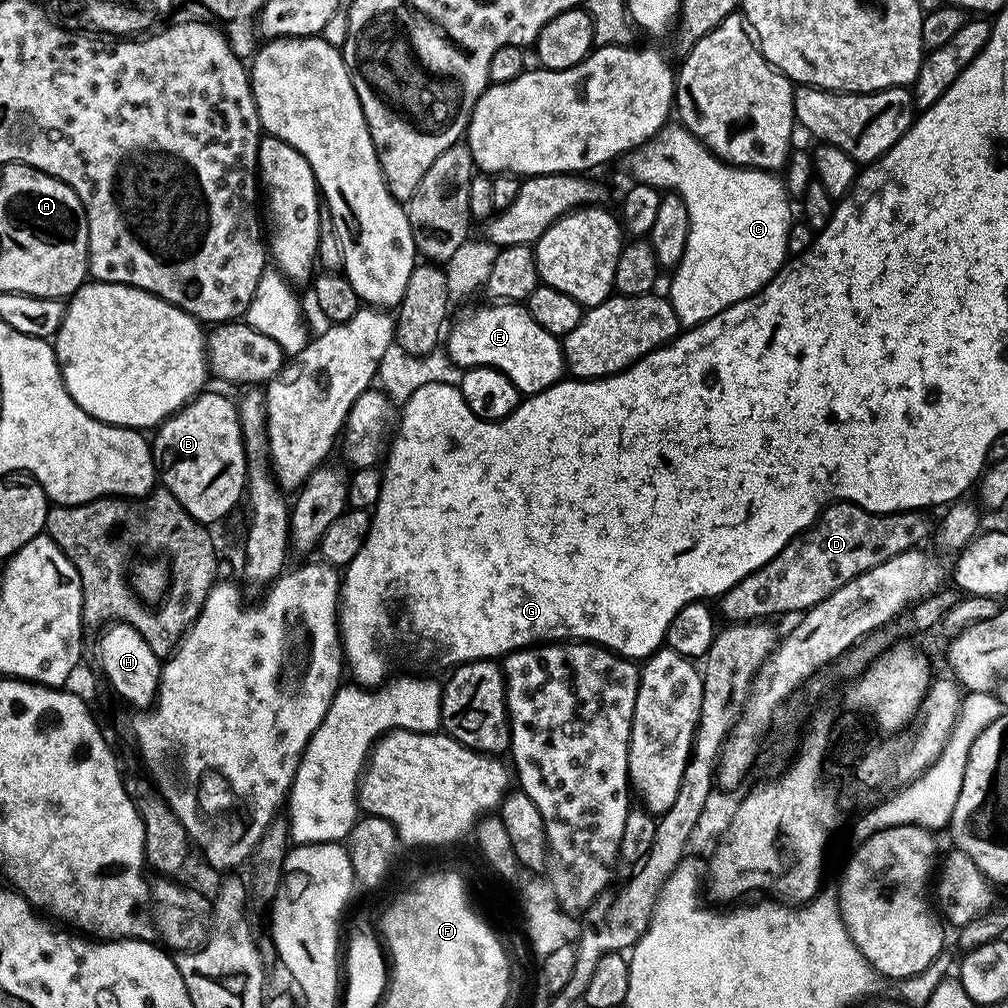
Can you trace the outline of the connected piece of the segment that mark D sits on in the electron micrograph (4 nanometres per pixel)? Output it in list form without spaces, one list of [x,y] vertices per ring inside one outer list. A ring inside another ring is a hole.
[[[841,500],[839,502],[833,502],[824,511],[820,513],[820,517],[816,519],[815,524],[808,528],[805,532],[800,533],[785,546],[778,554],[774,554],[774,558],[770,558],[770,562],[766,562],[766,566],[762,566],[758,570],[754,570],[750,574],[746,574],[746,578],[742,578],[742,582],[738,582],[734,586],[730,586],[730,590],[726,590],[721,596],[718,597],[718,604],[720,604],[719,615],[725,616],[725,621],[734,624],[747,624],[749,622],[764,622],[769,618],[776,618],[772,616],[780,616],[783,612],[796,612],[795,614],[803,614],[808,611],[809,608],[813,608],[818,602],[822,602],[826,598],[830,598],[830,594],[834,594],[834,590],[842,590],[842,586],[846,586],[846,582],[850,582],[854,578],[858,578],[858,574],[866,574],[866,570],[874,570],[874,566],[882,566],[890,558],[894,558],[898,554],[903,552],[911,552],[919,549],[920,544],[928,535],[930,537],[934,532],[934,520],[932,522],[931,516],[924,510],[913,510],[911,512],[871,512],[866,510],[862,506],[852,504],[848,500]]]

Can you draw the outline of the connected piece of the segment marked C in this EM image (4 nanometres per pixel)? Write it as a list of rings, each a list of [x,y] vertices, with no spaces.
[[[678,122],[663,126],[656,137],[633,149],[628,158],[633,181],[661,190],[674,190],[675,195],[686,202],[686,214],[690,214],[686,250],[680,265],[671,273],[672,285],[666,291],[667,299],[672,301],[672,309],[681,325],[701,324],[714,318],[714,314],[722,314],[722,310],[734,306],[734,302],[742,302],[760,292],[773,280],[777,270],[784,267],[788,256],[786,238],[794,223],[794,216],[788,205],[788,188],[777,173],[764,172],[761,168],[740,168],[720,160]]]

